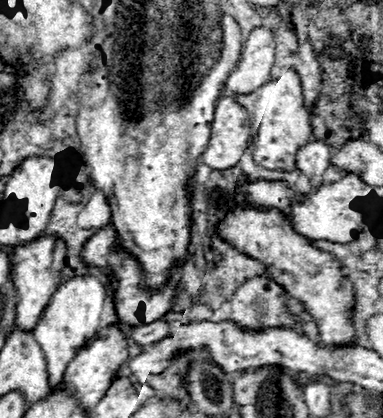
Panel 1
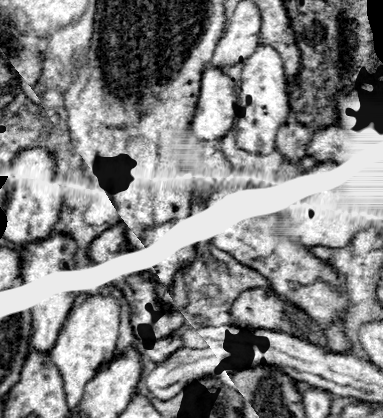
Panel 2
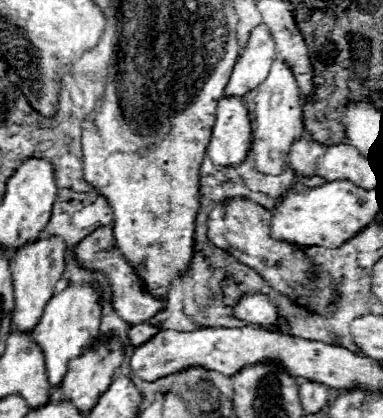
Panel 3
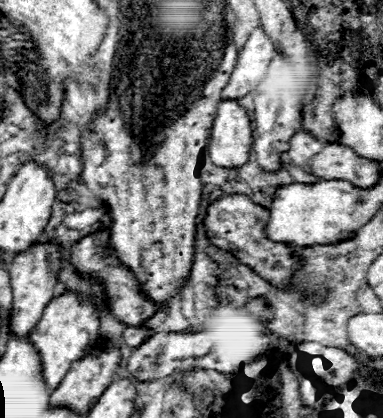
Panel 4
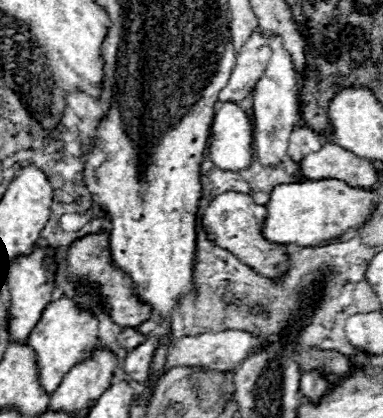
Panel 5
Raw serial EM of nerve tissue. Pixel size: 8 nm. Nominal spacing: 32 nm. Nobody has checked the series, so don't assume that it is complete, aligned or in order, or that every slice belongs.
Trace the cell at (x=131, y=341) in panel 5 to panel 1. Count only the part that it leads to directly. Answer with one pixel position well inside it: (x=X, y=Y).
(x=147, y=335)

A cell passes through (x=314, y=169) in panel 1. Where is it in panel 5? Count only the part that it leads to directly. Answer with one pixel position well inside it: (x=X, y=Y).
(x=303, y=142)

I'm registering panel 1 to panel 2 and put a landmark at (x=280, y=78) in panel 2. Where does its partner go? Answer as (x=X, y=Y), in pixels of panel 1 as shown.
(x=298, y=93)

